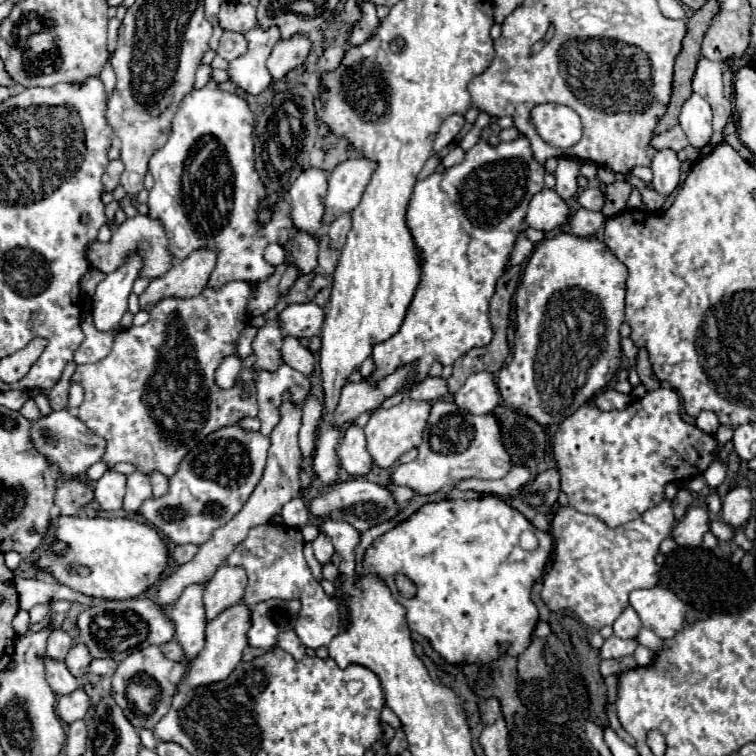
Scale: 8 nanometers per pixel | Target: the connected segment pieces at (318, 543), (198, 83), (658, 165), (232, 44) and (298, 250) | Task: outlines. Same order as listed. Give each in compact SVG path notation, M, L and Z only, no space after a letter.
M319 533L317 537L315 537L315 541L313 541L313 551L315 551L315 557L317 557L317 561L321 561L321 563L327 563L329 559L331 559L331 555L333 555L333 543L331 543L331 539L325 535L325 533Z
M203 64L198 67L195 76L195 80L196 80L194 84L195 89L200 89L207 84L207 82L211 79L211 71L212 71L212 67L209 67L209 65Z
M659 149L651 159L653 169L653 187L661 195L669 195L679 183L681 161L673 149Z
M225 31L221 37L221 45L219 45L217 55L221 55L227 61L233 61L243 53L245 53L245 37L241 33Z
M297 229L291 241L291 261L301 269L301 275L317 267L317 239L311 233Z

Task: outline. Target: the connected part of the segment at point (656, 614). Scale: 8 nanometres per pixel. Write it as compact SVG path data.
M663 587L635 589L629 593L629 605L637 611L641 623L657 623L659 637L673 637L685 623L685 605L673 591Z

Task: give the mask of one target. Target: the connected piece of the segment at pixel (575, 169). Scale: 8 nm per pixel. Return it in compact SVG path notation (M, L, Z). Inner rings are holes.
M561 157L559 159L559 167L555 171L555 191L561 199L571 199L579 187L577 187L577 175L579 175L579 161L569 159L569 157Z

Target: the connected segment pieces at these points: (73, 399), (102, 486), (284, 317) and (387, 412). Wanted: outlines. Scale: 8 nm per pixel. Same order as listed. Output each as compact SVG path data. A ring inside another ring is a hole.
M73 383L71 389L69 389L69 403L67 403L67 407L69 407L69 409L77 409L77 407L81 405L81 399L83 399L81 385L79 385L79 383Z
M109 469L99 481L95 481L93 493L95 493L95 501L101 505L101 509L105 509L105 511L121 509L123 495L125 495L125 475Z
M309 301L309 303L297 303L297 305L287 305L281 313L279 313L279 323L281 329L291 335L291 337L315 337L321 333L325 321L325 313L323 309Z
M403 399L399 405L391 409L375 409L371 419L365 425L365 437L367 437L367 451L373 459L373 465L381 469L389 469L399 461L403 453L409 449L417 447L421 443L421 431L425 429L427 417L429 417L429 407L431 403L427 401L413 401L413 399Z

